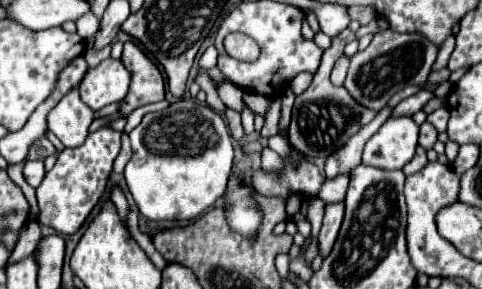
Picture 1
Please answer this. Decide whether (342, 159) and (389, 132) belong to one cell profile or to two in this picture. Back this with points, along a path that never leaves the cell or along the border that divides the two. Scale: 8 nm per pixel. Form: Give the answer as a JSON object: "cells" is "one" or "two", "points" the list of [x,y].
{"cells":"two","points":[[362,165],[362,153],[365,144],[390,117]]}

